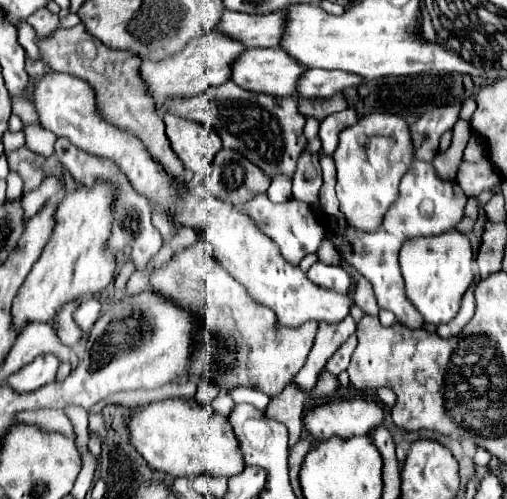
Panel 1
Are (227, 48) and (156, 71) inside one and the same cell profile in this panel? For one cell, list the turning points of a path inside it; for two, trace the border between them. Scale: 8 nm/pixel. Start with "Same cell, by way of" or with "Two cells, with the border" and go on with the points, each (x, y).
Same cell, by way of (194, 62)

